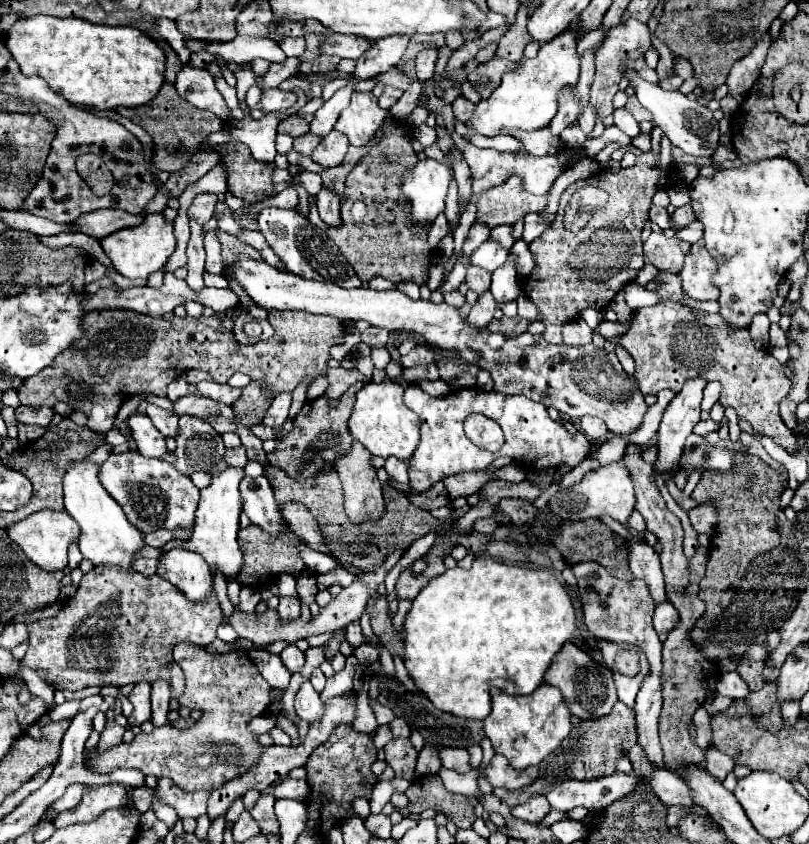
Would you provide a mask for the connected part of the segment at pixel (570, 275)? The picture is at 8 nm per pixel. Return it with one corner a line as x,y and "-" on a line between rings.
651,149
637,157
637,163
631,169
621,169
619,173
601,171
601,175
577,181
565,191
573,193
577,187
593,183
609,193
609,201
605,207
595,209
589,223
577,233
565,229
563,209
559,209
549,229
529,245
535,267
527,277
523,277
523,291
535,303
541,317
539,321
545,325
543,339
561,345
565,323
577,319
583,309
607,307
619,289
635,281
637,273
645,265
641,249
641,229
645,225
643,215
645,219
649,217
651,197
657,191
659,179
661,161

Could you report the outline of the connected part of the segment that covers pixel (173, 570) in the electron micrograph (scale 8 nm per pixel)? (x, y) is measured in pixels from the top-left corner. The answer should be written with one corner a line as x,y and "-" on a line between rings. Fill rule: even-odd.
171,549
159,559
157,575
175,585
187,599
203,601
213,591
213,575
209,565
193,551

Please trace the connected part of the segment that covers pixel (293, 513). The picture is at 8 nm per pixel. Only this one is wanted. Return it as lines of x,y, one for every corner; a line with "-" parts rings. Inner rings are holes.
283,503
281,509
283,509
281,511
283,517
291,525
291,529
299,535
301,541
305,541
311,549
327,553
325,539
319,533
317,521
311,517
311,513
305,509
305,505
301,505
301,503

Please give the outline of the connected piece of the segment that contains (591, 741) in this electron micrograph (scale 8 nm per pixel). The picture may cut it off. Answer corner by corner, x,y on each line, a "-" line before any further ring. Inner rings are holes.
621,701
615,703
615,709
607,715
601,717
597,721
581,721
577,727
573,727
571,735
563,741
563,745
551,753
543,763
539,763
541,775
533,785
527,785
519,791
509,791
509,789
493,789
493,793
497,797
501,797
509,809
513,809
519,803
525,803
529,797
533,795
545,795
549,789
553,789
555,785
559,785
565,779
599,779
599,777
607,777
615,771
615,759
619,755
625,755
627,749
637,741
635,739
635,713
625,707

